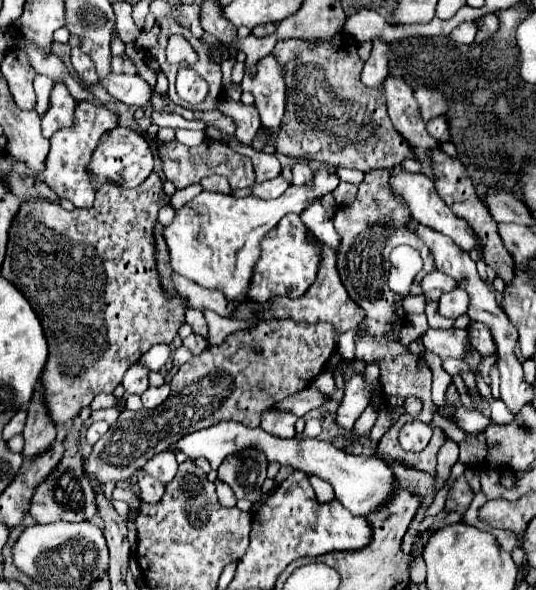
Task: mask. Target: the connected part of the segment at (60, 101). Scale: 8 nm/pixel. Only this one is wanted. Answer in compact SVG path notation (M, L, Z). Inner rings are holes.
M57 81L51 89L49 109L43 115L43 135L49 139L55 133L55 129L61 129L63 125L71 125L73 109L75 109L75 99L71 97L65 83Z

